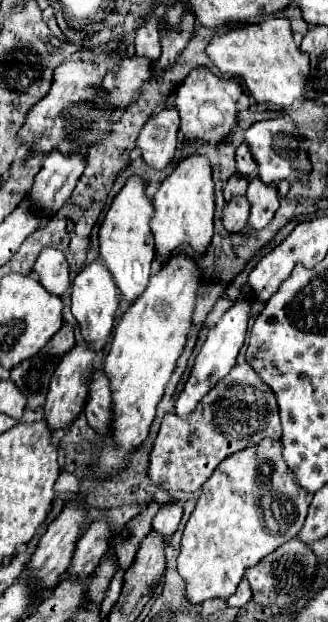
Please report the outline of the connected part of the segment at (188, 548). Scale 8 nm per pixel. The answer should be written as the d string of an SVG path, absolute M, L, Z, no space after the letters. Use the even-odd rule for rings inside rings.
M264 440L264 444L258 444L256 448L246 448L244 452L232 454L222 460L212 476L202 484L202 494L182 532L178 572L186 582L184 598L190 604L200 604L210 598L226 600L228 596L232 596L246 568L256 566L264 556L298 534L300 526L306 520L306 512L308 494L300 492L296 478L292 478L292 474L288 472L288 466L282 458L280 442L272 444L272 440ZM262 466L270 466L272 472L264 480L258 480L258 474L262 474ZM264 486L268 486L270 492L278 492L280 496L292 500L296 508L286 532L272 534L264 524L264 516L260 510L260 488Z

